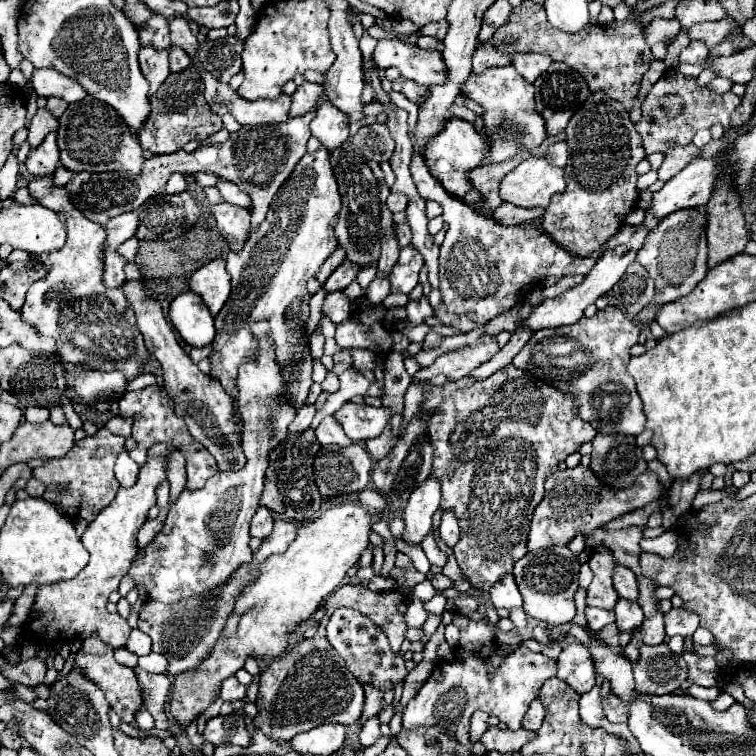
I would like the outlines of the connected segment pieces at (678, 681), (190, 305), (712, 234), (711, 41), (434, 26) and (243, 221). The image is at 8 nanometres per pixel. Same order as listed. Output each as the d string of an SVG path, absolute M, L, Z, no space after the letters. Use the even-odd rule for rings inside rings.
M666 642L658 646L642 646L638 660L632 662L638 694L670 694L686 682L688 666L682 656L674 654Z
M182 292L170 304L168 318L190 346L208 346L214 340L214 318L202 298L194 292Z
M724 180L716 186L708 210L708 268L726 262L728 258L744 252L748 244L748 230L744 222L744 214L738 206L738 196L730 188L730 182Z
M726 16L724 20L718 20L718 22L702 22L702 24L690 26L688 36L690 36L690 40L702 40L706 44L706 48L712 50L714 46L728 40L734 28L736 28L734 18Z
M446 20L441 22L432 22L427 24L426 26L422 27L421 35L425 36L437 36L437 38L443 40L445 36L443 36L443 31L446 33L448 29L448 24ZM445 21L445 24L444 24Z
M222 202L222 204L212 204L212 214L216 220L218 232L228 240L230 250L234 250L234 252L242 250L242 246L248 238L250 210Z

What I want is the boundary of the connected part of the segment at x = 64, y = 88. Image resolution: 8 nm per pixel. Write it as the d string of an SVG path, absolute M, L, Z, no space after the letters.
M34 70L32 86L38 96L62 98L66 102L78 102L86 96L86 90L72 78L60 74L58 70Z

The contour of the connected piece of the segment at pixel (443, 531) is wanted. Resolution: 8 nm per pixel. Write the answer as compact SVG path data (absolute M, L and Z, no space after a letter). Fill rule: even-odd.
M444 510L444 514L442 514L442 522L440 522L440 538L450 546L450 548L454 548L454 544L458 542L458 538L460 538L460 528L458 528L458 520L456 520L456 516L454 516L454 512L452 510Z

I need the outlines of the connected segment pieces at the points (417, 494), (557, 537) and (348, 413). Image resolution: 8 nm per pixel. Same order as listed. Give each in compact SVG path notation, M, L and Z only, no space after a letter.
M428 476L412 494L408 500L408 506L404 508L404 522L406 530L402 534L402 540L408 544L420 544L424 536L432 528L432 514L440 508L440 482Z
M576 466L572 470L562 470L562 472L558 470L558 476L552 474L546 478L546 494L534 510L526 544L528 552L536 552L540 548L550 548L550 546L566 546L572 542L576 534L590 534L604 522L646 506L648 502L656 500L662 494L662 490L664 488L660 486L658 476L652 472L644 472L632 488L622 492L612 492L610 488L602 486L602 482L596 480L590 468L586 466Z
M346 402L334 416L342 424L348 438L360 442L378 436L384 430L384 426L390 422L390 408L374 408L368 404Z

